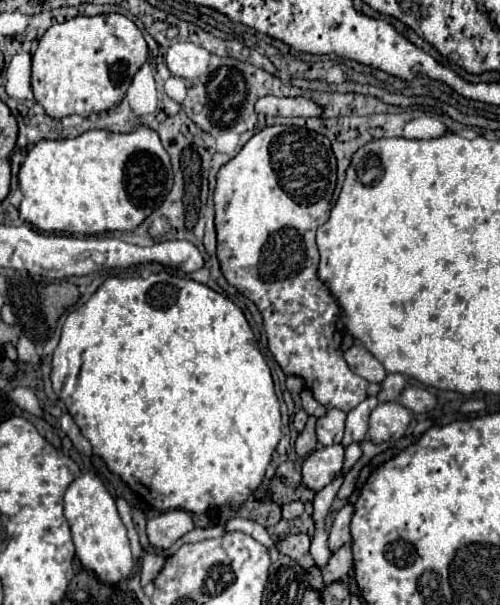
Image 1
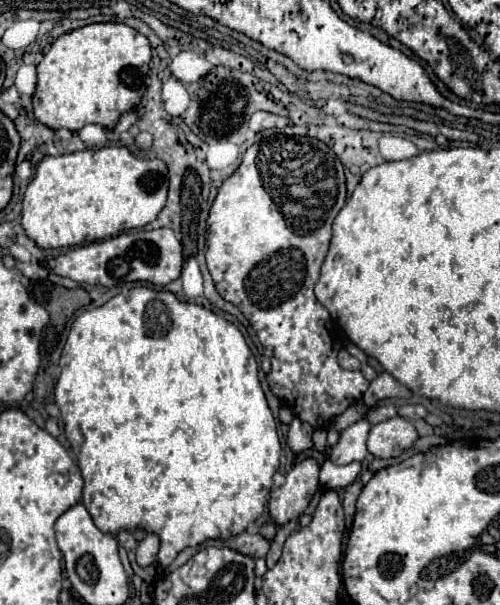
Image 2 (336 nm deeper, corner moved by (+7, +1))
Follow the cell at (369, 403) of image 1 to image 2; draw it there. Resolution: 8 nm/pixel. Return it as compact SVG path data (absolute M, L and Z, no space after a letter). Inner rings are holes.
M360 419L350 427L346 427L340 433L338 443L332 447L330 453L332 463L348 465L352 461L364 461L368 457L368 449L366 449L368 431L370 431L370 423L366 419Z

